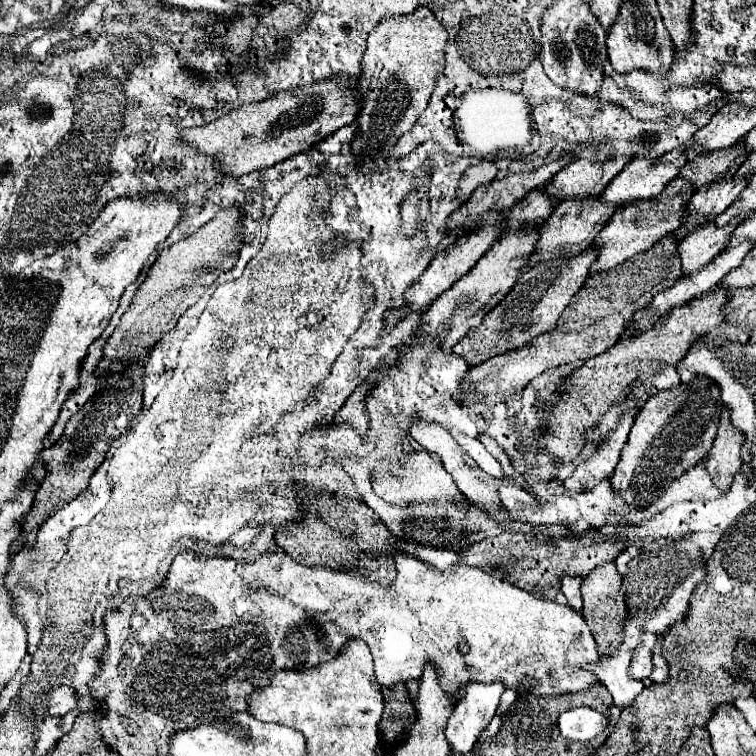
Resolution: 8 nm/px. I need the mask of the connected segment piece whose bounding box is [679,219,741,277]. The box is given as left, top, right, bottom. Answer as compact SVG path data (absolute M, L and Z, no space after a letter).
M733 219L725 227L715 227L715 223L707 223L705 227L689 233L679 241L679 261L683 267L683 277L693 275L699 267L705 267L729 241L733 229L739 225L739 219Z

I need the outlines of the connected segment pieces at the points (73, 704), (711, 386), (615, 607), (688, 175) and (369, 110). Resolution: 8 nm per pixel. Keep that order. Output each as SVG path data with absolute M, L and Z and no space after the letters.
M57 687L51 695L51 705L47 709L49 715L65 715L69 711L75 711L79 703L79 695L73 687Z
M699 377L689 385L683 383L679 389L661 391L649 397L649 401L635 415L635 423L621 451L619 465L611 477L611 487L633 509L645 509L655 503L667 487L681 477L681 473L707 459L721 411L723 403L719 387L705 377Z
M605 563L603 567L593 569L585 579L583 579L583 587L581 587L581 595L583 595L583 619L585 623L591 627L593 639L597 643L597 651L601 655L601 649L615 649L619 647L619 639L623 633L623 627L627 623L627 607L625 607L625 599L619 591L619 583L621 583L621 575L617 573L613 563Z
M737 141L733 147L729 147L725 151L689 159L677 177L687 179L693 185L693 189L705 187L705 183L709 183L709 181L731 179L735 175L739 163L743 163L745 159L747 159L747 153L745 153L741 141Z
M419 7L411 15L387 17L369 33L357 85L359 113L355 123L359 127L351 143L355 167L365 161L365 157L357 151L391 149L403 133L413 129L429 103L437 77L445 67L445 45L447 31L427 7Z

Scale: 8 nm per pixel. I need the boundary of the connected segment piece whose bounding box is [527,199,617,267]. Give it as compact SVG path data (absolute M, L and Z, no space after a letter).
M597 199L561 201L559 207L555 207L553 213L547 217L547 227L539 231L539 247L535 247L535 255L531 255L531 263L527 263L527 267L539 265L547 259L571 259L571 255L585 251L615 211L615 207L607 207Z

